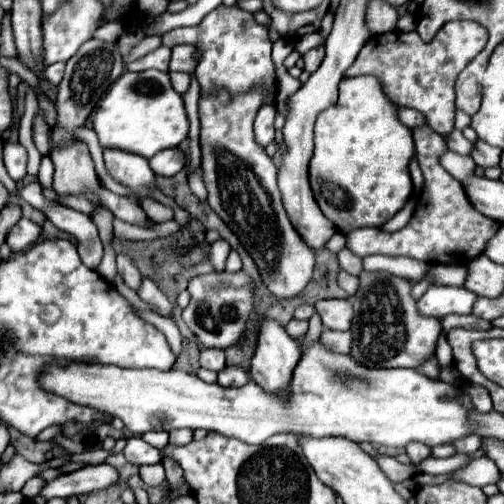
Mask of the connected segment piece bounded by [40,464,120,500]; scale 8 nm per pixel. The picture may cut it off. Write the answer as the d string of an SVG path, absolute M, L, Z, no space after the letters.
M96 464L96 466L84 466L76 472L62 474L56 480L50 480L46 488L40 492L46 500L50 498L68 498L78 494L88 494L94 490L104 490L112 484L118 484L120 472L110 464Z

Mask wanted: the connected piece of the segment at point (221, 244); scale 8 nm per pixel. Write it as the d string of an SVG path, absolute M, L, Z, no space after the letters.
M216 240L214 244L210 244L208 260L210 260L210 264L214 266L216 272L222 272L222 270L224 270L224 264L226 264L228 252L230 252L230 244L228 244L226 240Z

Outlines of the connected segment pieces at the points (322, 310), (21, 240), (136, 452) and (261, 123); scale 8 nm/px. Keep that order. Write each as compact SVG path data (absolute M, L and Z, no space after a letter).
M318 300L314 304L318 314L322 316L322 324L330 330L350 330L352 326L352 306L350 300Z
M18 222L14 230L8 234L6 242L12 252L22 252L32 246L42 234L42 228L36 222Z
M133 436L127 439L127 444L123 454L132 464L140 465L154 465L161 462L160 450L147 444L141 436Z
M266 104L260 108L256 122L254 122L254 134L258 144L266 146L270 140L274 140L274 118L276 118L276 106L274 104Z

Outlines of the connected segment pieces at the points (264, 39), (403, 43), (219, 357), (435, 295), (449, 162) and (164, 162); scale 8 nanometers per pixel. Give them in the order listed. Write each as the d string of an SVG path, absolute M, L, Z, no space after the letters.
M220 4L194 28L176 28L162 36L162 44L172 48L174 44L192 44L200 50L200 62L196 66L196 80L200 82L202 94L214 92L218 88L230 90L230 94L240 94L256 84L268 88L274 86L274 62L270 58L272 40L268 28L254 20L254 14L238 8Z
M454 20L442 26L432 42L424 42L416 32L388 32L372 36L364 48L360 50L356 62L344 72L344 78L354 78L362 74L372 74L382 80L384 90L390 100L398 106L414 108L422 112L428 120L428 126L436 130L440 136L448 136L454 130L456 118L456 78L460 70L486 46L486 28L478 26L478 22Z
M202 350L200 352L200 366L202 368L208 368L208 370L214 370L214 372L220 372L226 368L226 362L224 362L224 352L220 350Z
M430 286L418 300L418 310L426 316L470 314L476 298L478 296L464 286Z
M450 150L442 156L442 166L464 186L466 186L466 180L476 172L476 164L470 156L460 156Z
M178 148L162 150L154 158L150 158L150 168L154 170L154 174L160 174L160 176L174 176L184 166L186 166L186 156Z

